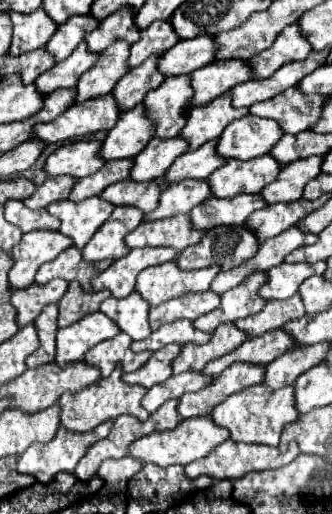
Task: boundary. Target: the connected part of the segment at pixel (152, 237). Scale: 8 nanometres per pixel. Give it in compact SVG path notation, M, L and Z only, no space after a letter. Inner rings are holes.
M180 214L166 220L144 220L134 232L126 236L128 248L142 246L170 246L182 252L186 246L198 244L206 232L196 230L188 214Z

